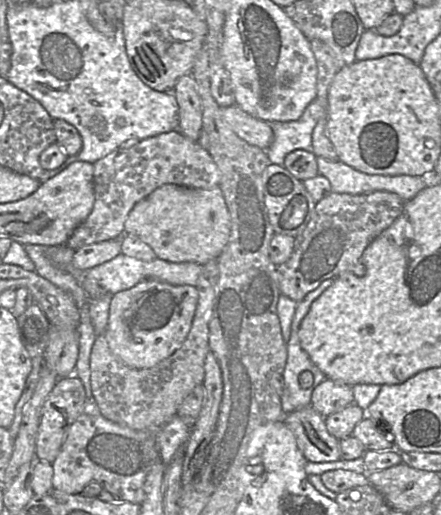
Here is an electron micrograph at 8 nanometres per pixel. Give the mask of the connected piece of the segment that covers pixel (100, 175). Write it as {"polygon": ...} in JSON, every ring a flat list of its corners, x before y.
{"polygon":[[178,129,137,142,126,142,93,164,93,209,86,220,73,231,66,245,77,250,85,245,119,239,124,234,125,220,135,204,165,184,195,189,213,189,220,184,220,172,210,154,198,141,187,138]]}

